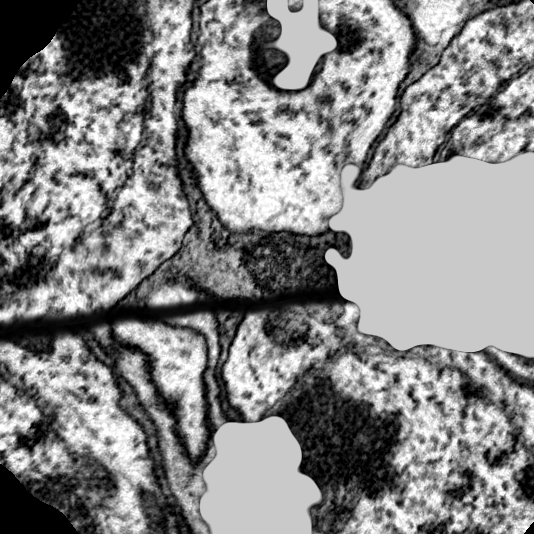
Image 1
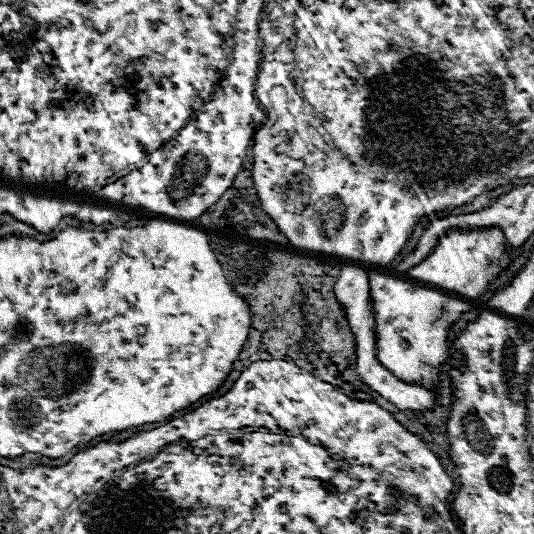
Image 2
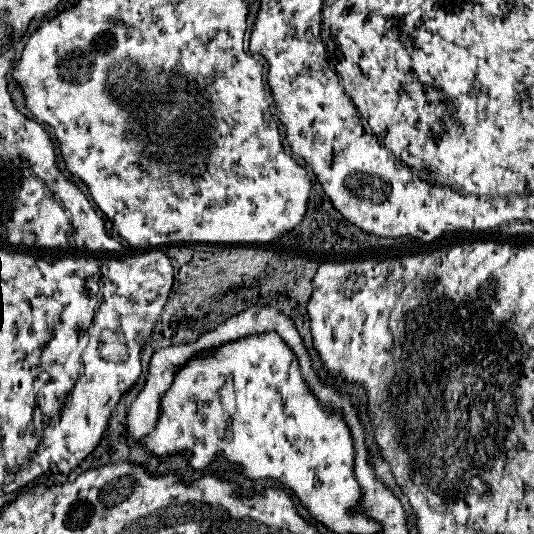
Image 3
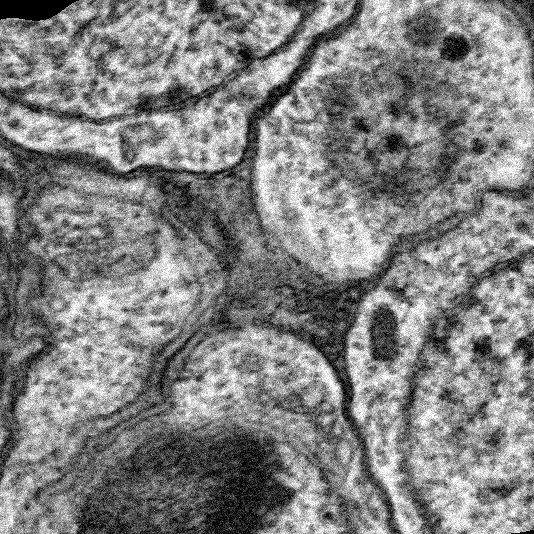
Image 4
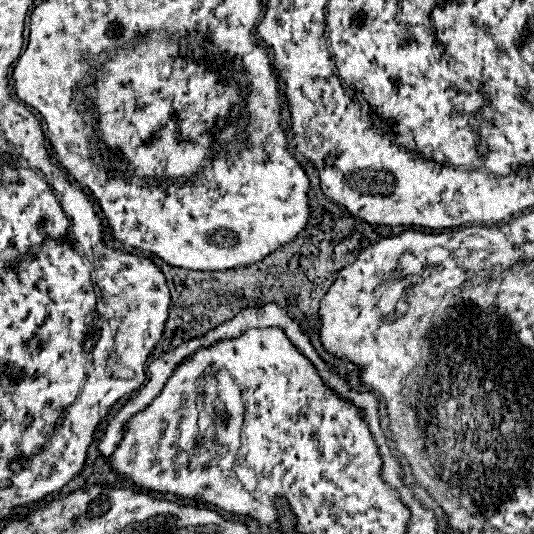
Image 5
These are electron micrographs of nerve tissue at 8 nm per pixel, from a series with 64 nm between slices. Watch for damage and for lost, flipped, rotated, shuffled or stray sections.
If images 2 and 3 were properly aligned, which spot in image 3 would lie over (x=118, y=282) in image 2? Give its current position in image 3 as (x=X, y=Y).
(x=228, y=137)

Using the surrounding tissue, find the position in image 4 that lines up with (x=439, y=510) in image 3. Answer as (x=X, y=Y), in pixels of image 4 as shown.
(x=67, y=505)

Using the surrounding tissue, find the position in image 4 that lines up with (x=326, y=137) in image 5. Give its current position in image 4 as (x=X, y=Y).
(x=418, y=286)

